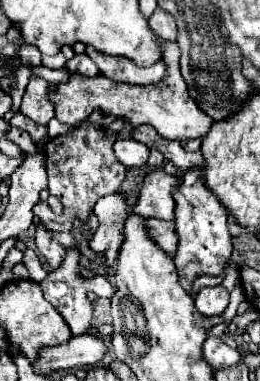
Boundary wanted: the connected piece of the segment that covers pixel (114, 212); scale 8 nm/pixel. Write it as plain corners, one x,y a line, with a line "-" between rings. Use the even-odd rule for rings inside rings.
120,192
104,196
96,202
94,214
98,218
98,230
90,240
90,248
106,258
106,264
112,266
118,256
118,246
122,244
122,218
128,214
126,200
-
100,248
108,248
106,252

